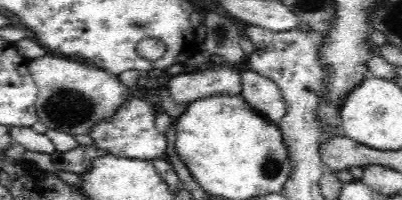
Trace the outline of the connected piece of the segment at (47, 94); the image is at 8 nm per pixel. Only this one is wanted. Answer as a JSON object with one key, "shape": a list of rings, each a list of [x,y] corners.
{"shape":[[[46,53],[28,62],[29,73],[37,86],[35,107],[39,121],[69,135],[91,134],[97,123],[108,121],[132,98],[130,89],[118,76],[99,67]]]}

